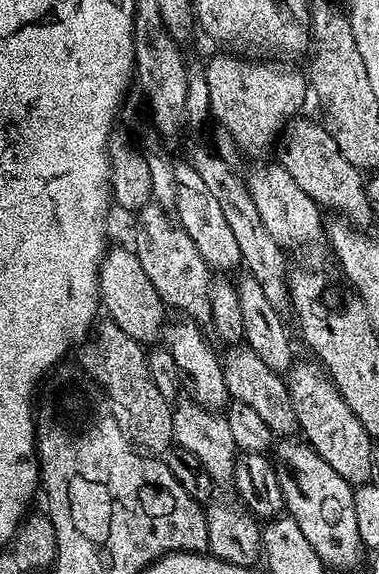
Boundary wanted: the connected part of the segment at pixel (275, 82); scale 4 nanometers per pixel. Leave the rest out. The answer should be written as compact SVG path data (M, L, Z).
M230 54L234 56L214 56L211 60L207 59L205 61L205 68L207 72L207 84L208 84L208 93L211 98L211 108L210 115L213 117L215 121L223 123L228 126L229 133L235 138L235 141L239 144L243 153L250 154L250 152L262 152L265 148L275 147L276 141L281 137L285 127L290 123L291 119L297 117L299 115L298 107L302 104L302 91L305 93L308 88L308 80L305 75L302 76L297 72L296 69L293 68L290 64L282 64L286 62L271 62L266 58L258 58L262 60L241 60L241 55L238 54Z

